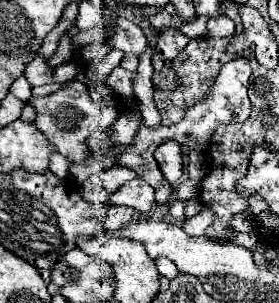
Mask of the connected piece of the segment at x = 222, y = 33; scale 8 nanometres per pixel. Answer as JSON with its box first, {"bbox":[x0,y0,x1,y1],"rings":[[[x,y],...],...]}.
{"bbox":[207,16,235,38],"rings":[[[219,16],[215,20],[207,22],[207,36],[211,38],[225,38],[235,32],[235,24],[227,16]]]}

